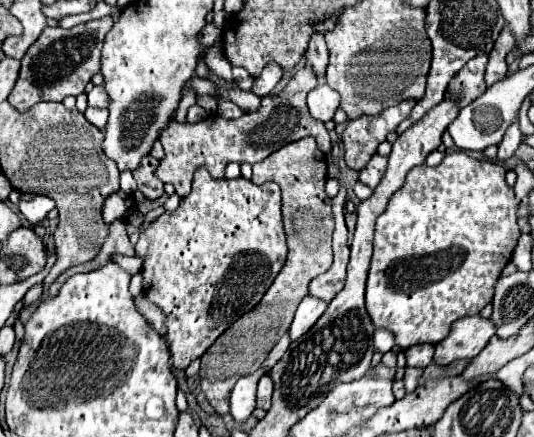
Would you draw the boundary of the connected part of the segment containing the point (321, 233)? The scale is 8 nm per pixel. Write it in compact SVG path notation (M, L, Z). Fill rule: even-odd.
M313 137L291 142L279 148L277 152L273 152L271 156L267 156L263 162L257 162L253 166L251 182L279 184L283 192L281 212L283 212L283 228L287 234L289 254L285 266L281 268L273 286L265 292L263 300L249 314L233 322L233 326L227 328L225 334L221 334L221 338L217 338L217 342L201 358L201 370L199 370L201 390L219 416L229 412L229 394L235 382L241 376L255 372L263 364L271 348L287 332L299 302L309 294L309 282L315 276L329 270L333 262L333 252L331 252L333 212L331 212L331 198L325 194L327 162L325 154L318 149Z

